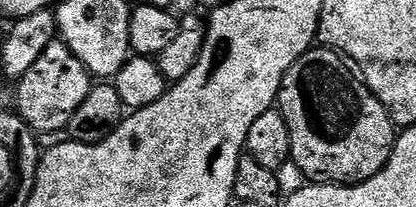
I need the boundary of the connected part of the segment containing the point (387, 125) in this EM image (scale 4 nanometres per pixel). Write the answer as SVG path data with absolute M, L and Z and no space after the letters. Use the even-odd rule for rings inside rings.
M312 49L300 57L300 59L293 65L293 69L289 69L289 73L285 73L285 81L279 90L277 107L278 110L283 112L285 121L289 125L289 133L291 134L290 162L292 164L296 163L296 165L299 166L309 178L311 178L308 180L314 181L319 185L354 185L356 183L364 183L367 179L373 178L375 174L387 164L389 157L391 156L391 151L395 147L397 128L391 121L391 115L381 105L381 101L377 101L377 97L367 88L366 83L356 78L353 71L353 76L351 76L350 70L352 71L352 68L349 66L348 60L340 55L339 52L330 49Z

